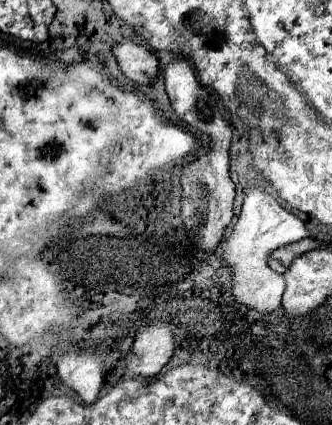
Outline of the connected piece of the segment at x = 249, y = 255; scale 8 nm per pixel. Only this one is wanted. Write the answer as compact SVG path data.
M242 177L242 181L248 185L248 191L244 195L242 213L238 217L238 223L228 239L224 257L234 269L234 297L244 303L250 309L256 311L274 311L280 307L282 293L284 293L284 275L272 271L268 267L268 257L272 251L286 247L290 243L302 241L306 233L306 225L292 213L288 213L266 189L264 183L250 183L252 179Z

